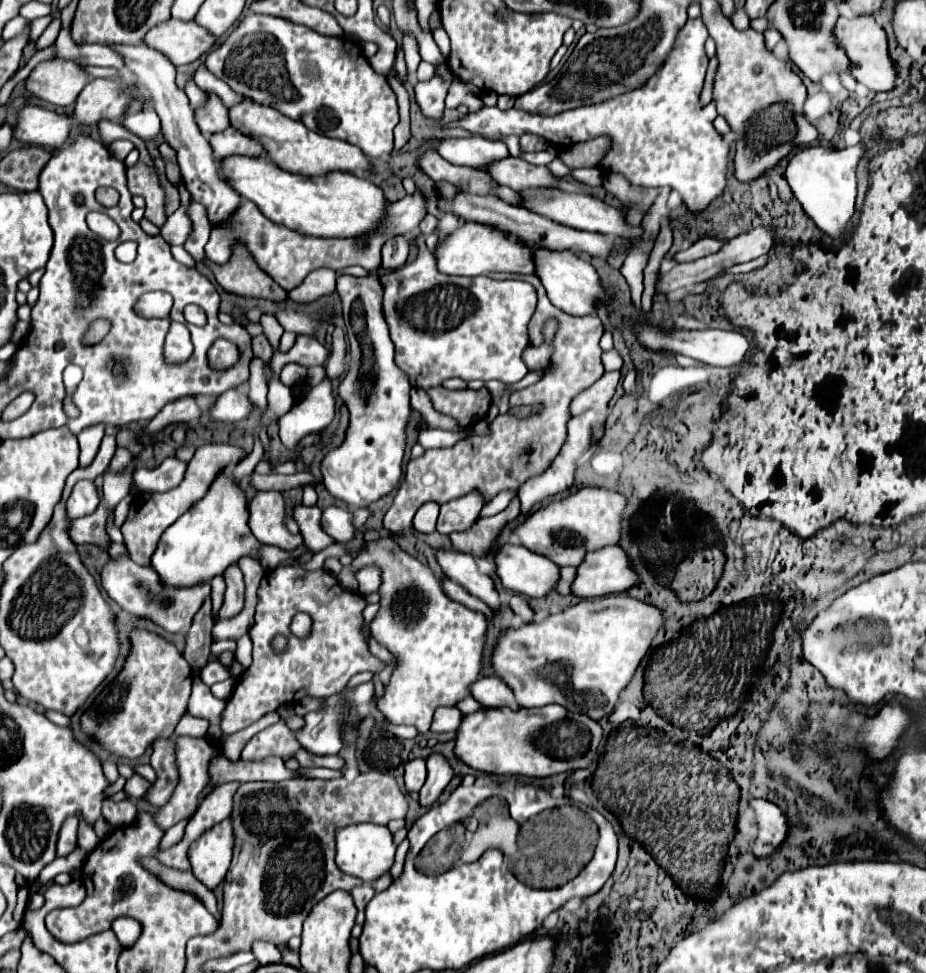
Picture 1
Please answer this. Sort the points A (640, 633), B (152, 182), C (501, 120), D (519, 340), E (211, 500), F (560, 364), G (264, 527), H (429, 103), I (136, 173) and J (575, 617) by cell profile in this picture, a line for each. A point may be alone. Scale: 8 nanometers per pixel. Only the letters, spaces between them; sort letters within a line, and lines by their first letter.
A J
B I
C
D
E
F
G
H

